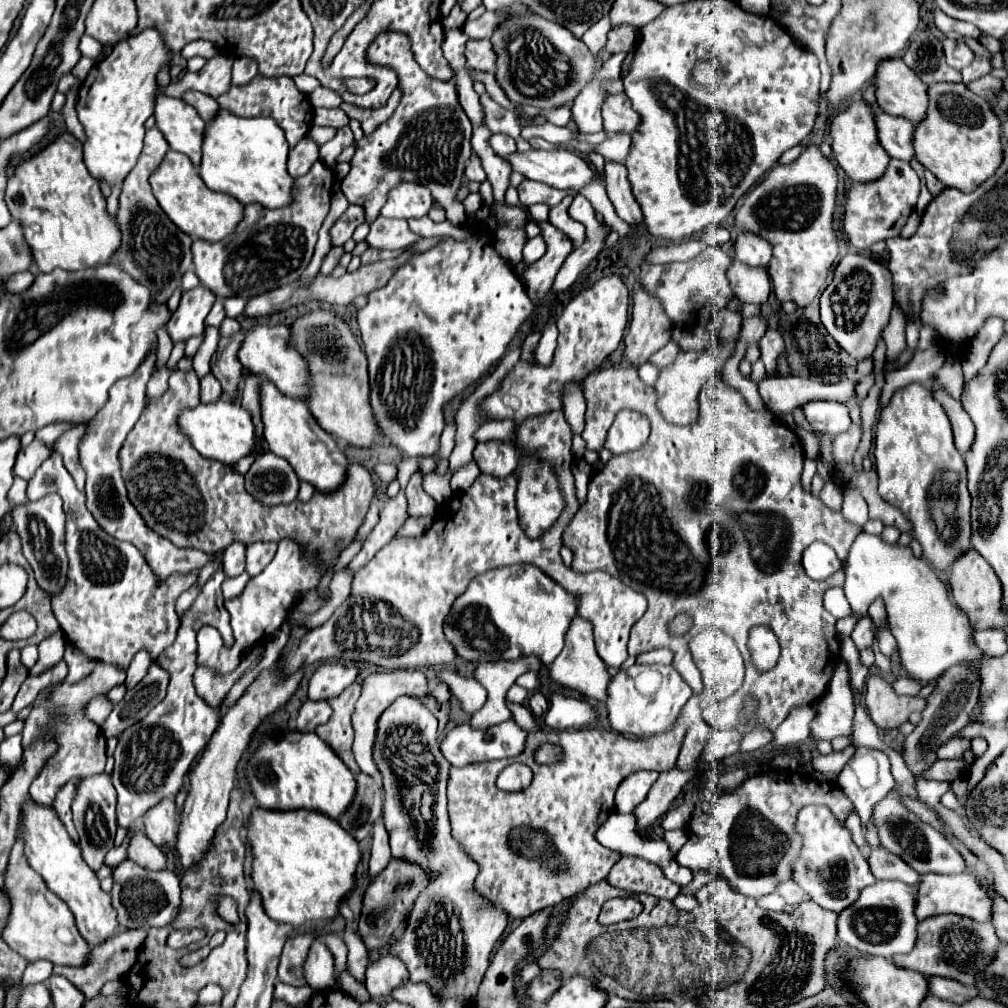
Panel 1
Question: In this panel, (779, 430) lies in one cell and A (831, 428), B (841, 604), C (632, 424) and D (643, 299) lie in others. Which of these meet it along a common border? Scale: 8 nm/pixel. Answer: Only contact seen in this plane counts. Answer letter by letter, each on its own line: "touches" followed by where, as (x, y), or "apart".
A: apart
B: touches (822, 601)
C: touches (647, 437)
D: touches (630, 366)

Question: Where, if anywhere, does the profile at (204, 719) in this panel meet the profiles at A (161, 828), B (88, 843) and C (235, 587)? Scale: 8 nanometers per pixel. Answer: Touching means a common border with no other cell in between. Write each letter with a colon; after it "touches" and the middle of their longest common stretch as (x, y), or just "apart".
A: touches (153, 805)
B: touches (115, 799)
C: touches (221, 588)

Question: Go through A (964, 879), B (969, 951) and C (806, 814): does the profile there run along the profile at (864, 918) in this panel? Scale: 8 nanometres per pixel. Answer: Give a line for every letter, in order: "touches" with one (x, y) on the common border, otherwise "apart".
A: touches (915, 903)
B: touches (912, 946)
C: touches (857, 897)

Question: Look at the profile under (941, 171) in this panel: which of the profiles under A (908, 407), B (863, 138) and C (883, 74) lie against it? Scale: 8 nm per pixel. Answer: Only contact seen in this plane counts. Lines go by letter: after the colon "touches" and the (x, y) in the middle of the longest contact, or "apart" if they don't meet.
A: apart
B: apart
C: touches (927, 105)

